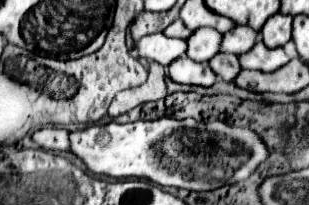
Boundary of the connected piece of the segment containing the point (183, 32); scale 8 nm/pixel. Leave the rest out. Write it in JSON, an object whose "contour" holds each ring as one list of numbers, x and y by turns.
{"contour":[[176,20,176,22,172,22,172,24,164,30,164,34,170,36,170,38,188,38,188,36,192,34,192,30,188,30,188,28,182,24,182,20]]}

